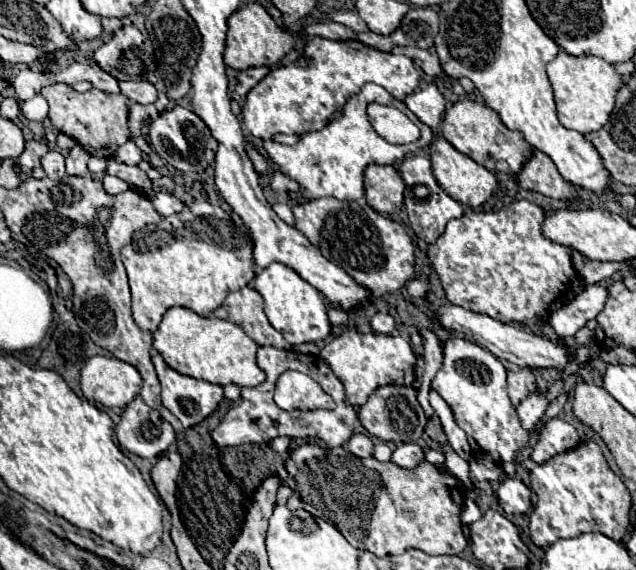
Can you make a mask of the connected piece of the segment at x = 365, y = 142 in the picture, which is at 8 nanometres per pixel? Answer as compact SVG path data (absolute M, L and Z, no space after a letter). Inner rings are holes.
M364 84L362 90L352 96L348 100L348 104L344 106L344 112L330 120L322 130L316 132L308 132L302 134L300 140L294 146L286 146L286 144L276 144L276 142L264 142L262 148L266 150L268 158L292 180L296 180L300 184L300 192L288 192L288 200L296 202L300 198L322 198L322 196L334 196L338 200L354 200L354 202L362 202L364 200L364 168L368 164L394 164L398 160L404 160L408 154L416 154L422 148L426 148L432 140L432 130L422 124L404 102L398 102L396 98L392 98L392 94L388 94L382 86L378 84ZM370 102L376 104L384 104L384 106L394 106L400 112L404 112L418 128L420 128L420 138L412 144L388 144L382 136L376 134L376 130L372 128L372 124L368 122L366 116L366 106Z

